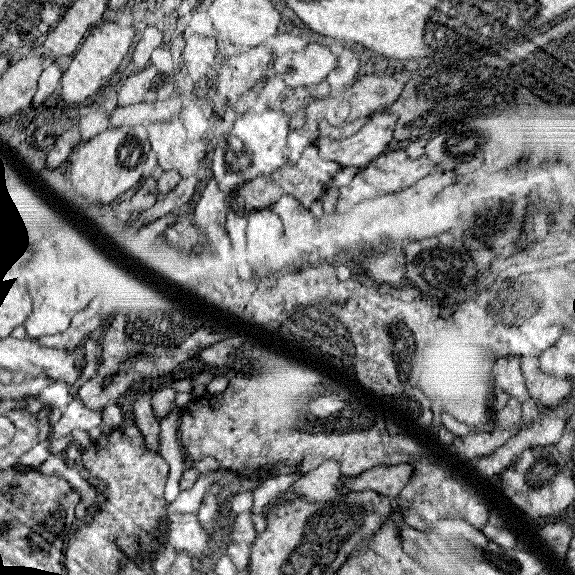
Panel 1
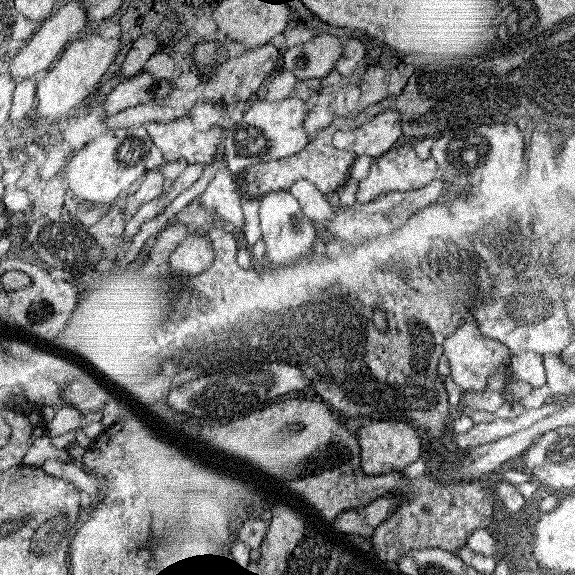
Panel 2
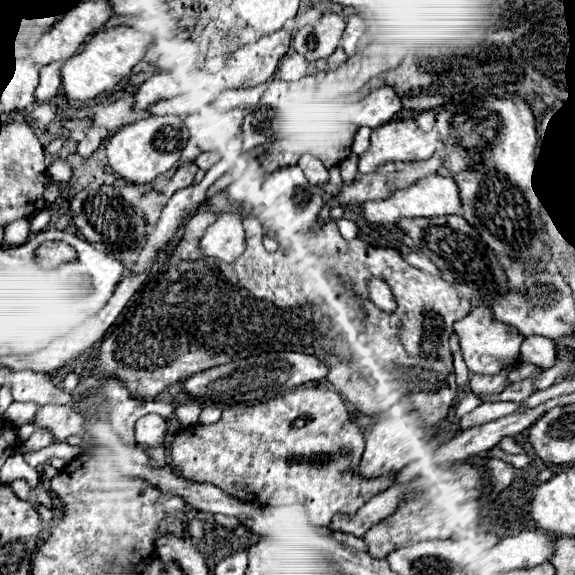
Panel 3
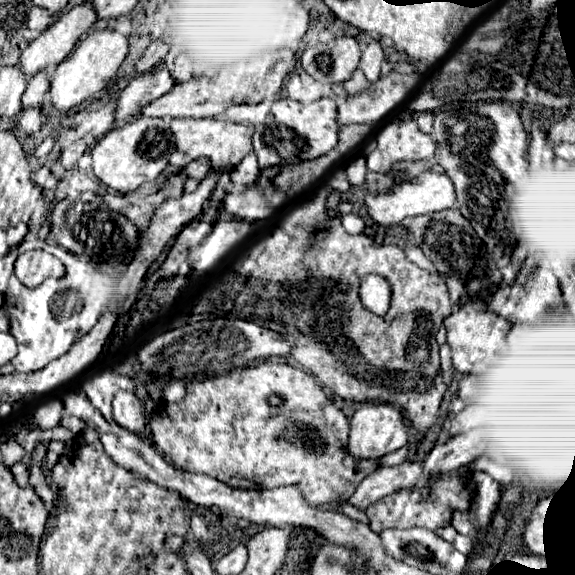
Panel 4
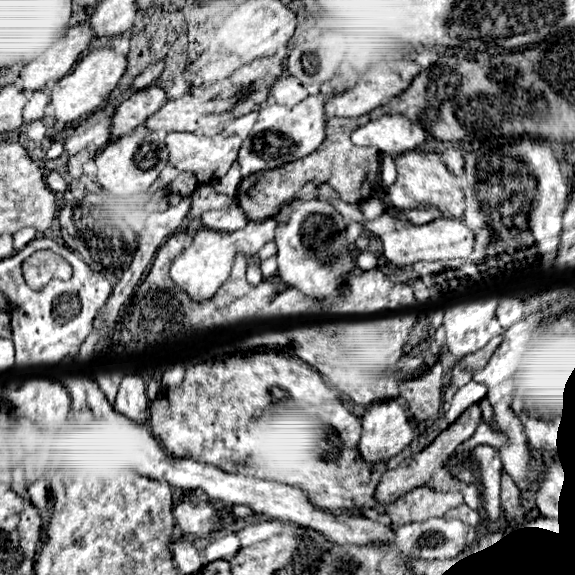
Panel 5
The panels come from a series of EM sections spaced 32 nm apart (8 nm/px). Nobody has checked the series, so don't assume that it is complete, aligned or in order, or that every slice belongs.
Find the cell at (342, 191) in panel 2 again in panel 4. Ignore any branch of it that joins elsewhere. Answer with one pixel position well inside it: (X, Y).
(357, 170)

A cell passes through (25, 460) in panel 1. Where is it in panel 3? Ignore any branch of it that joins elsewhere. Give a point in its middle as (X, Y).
(15, 467)

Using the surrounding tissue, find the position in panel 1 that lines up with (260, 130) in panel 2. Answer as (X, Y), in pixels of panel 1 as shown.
(247, 143)

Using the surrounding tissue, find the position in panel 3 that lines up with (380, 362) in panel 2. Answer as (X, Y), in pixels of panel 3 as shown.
(387, 341)

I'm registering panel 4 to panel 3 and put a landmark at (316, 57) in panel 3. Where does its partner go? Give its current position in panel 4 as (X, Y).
(330, 79)

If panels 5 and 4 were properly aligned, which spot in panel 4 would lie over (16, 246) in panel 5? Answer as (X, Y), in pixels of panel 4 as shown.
(8, 246)

